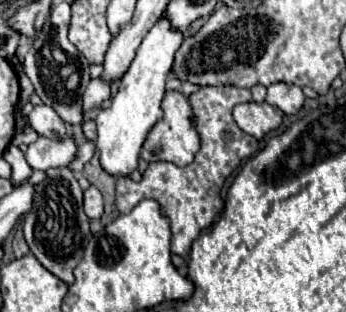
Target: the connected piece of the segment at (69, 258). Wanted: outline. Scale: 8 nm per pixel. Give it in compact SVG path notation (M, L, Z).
M51 168L39 184L31 212L25 216L25 240L35 258L57 278L73 284L73 268L89 242L89 218L83 212L83 190L69 168Z

